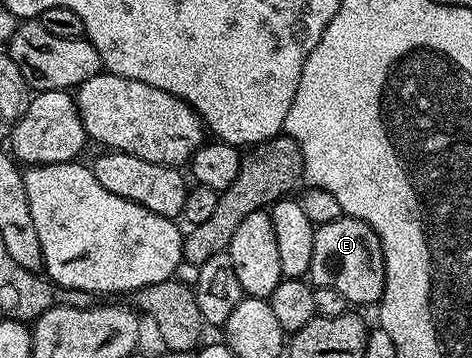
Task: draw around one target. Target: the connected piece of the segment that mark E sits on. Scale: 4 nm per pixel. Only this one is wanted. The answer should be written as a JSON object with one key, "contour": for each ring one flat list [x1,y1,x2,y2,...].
{"contour":[[347,215,334,219,334,223,317,225,314,235,314,259,310,259,308,277,313,286,334,287,334,291,339,291,347,299,349,306,375,306,381,295,384,294,384,252,378,235,366,222]]}

